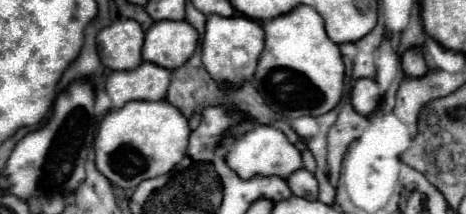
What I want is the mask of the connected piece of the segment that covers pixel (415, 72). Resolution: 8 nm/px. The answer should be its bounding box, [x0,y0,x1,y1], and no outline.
[401,46,429,78]

